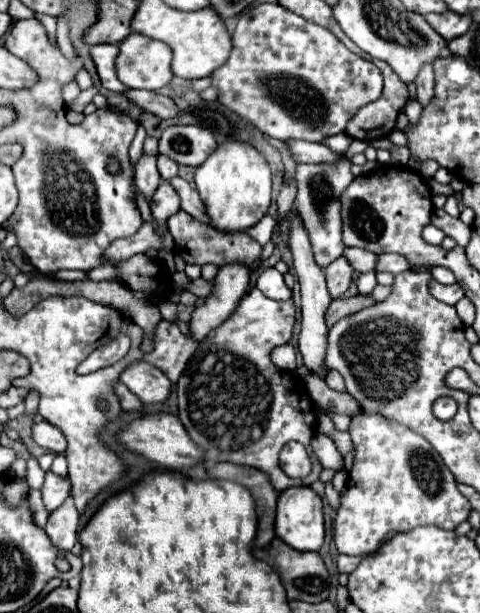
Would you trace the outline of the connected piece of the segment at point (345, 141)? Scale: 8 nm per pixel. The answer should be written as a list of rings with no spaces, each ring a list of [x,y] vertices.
[[[341,133],[332,137],[326,138],[322,143],[330,147],[332,151],[344,155],[352,142],[352,138],[347,133]]]

